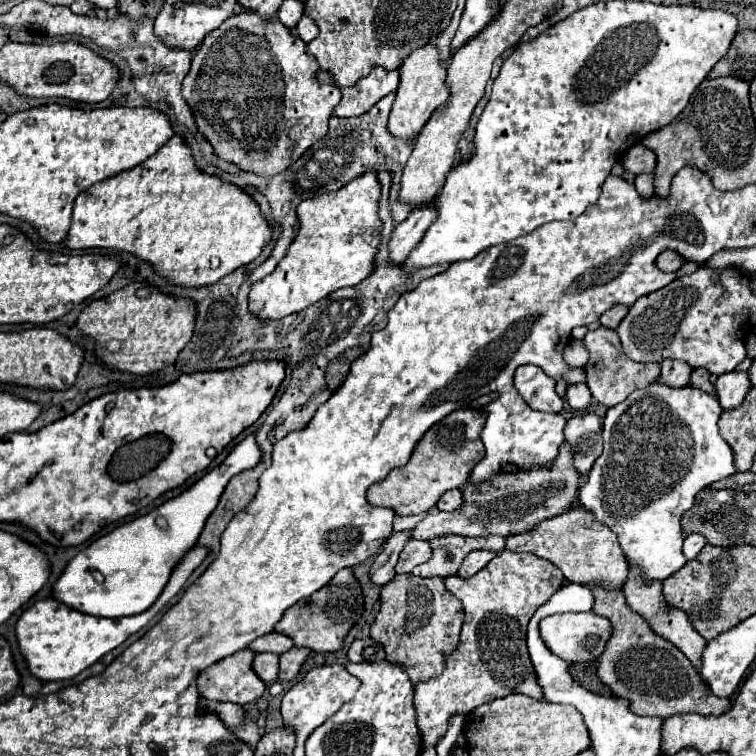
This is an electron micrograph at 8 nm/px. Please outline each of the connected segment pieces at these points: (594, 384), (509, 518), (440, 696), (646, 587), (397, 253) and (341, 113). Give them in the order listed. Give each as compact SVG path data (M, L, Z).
M596 329L596 331L588 331L584 337L584 345L590 353L590 359L584 367L586 371L586 385L592 393L592 397L602 403L604 407L614 407L618 405L622 399L626 399L632 391L636 389L644 389L648 383L654 383L658 379L660 373L660 365L658 363L636 363L630 361L628 357L624 357L624 351L620 347L620 339L616 335L616 331L612 329Z
M568 443L560 447L560 455L554 461L552 469L534 469L528 473L504 473L494 477L490 483L464 487L464 503L452 513L432 511L428 513L410 533L410 539L432 539L448 533L468 535L468 537L486 537L486 535L500 535L510 537L514 533L524 533L536 527L540 521L562 515L578 493L580 487L580 473L572 467L572 453Z
M504 549L474 577L462 579L458 575L452 575L444 579L444 585L446 591L450 591L456 599L460 599L464 607L464 623L456 649L450 655L446 655L444 671L428 681L418 681L414 687L416 689L414 705L424 745L436 745L446 735L452 715L468 715L476 707L506 697L510 693L522 693L538 701L542 699L542 689L536 683L536 673L526 649L526 625L530 617L536 613L536 609L544 605L564 585L564 575L554 563L540 559L538 555L510 553L508 549Z
M630 567L628 581L626 581L622 591L626 595L626 601L628 601L630 609L640 613L650 623L654 633L658 633L660 637L666 637L668 641L672 641L690 659L690 663L696 667L696 671L700 675L700 665L702 665L702 653L704 653L704 647L706 647L706 639L700 633L696 633L696 629L690 625L686 613L682 613L680 609L674 609L666 603L666 599L662 595L660 581L642 581L642 571L638 567Z
M430 203L426 209L414 209L408 219L392 231L388 243L388 261L392 265L400 265L408 257L408 253L418 245L418 239L424 237L430 223L434 223L434 217L436 209Z
M374 67L374 71L368 77L360 79L354 87L342 89L342 101L334 109L334 115L342 119L360 117L362 113L370 111L382 97L394 93L398 89L398 81L400 81L398 71Z

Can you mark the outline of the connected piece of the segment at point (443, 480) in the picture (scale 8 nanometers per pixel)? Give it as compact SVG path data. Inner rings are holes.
M464 407L432 425L424 433L422 441L418 441L418 445L414 447L410 461L404 467L394 469L384 481L374 483L368 489L366 499L370 501L370 505L390 507L396 515L404 517L418 515L430 511L438 503L438 497L442 497L442 493L446 493L448 489L464 487L470 471L484 457L484 443L480 441L484 421L486 415L482 411Z

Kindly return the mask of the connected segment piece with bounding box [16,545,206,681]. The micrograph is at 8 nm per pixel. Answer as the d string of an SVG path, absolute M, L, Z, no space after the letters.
M200 545L190 549L186 557L182 557L182 561L172 569L170 583L166 583L168 587L164 587L164 593L158 597L158 601L140 615L130 615L122 619L102 619L102 617L84 615L70 607L66 609L66 605L54 599L36 601L16 621L16 639L20 653L26 659L28 671L40 681L60 681L60 679L76 677L86 667L96 663L102 655L124 643L132 633L140 631L168 603L168 599L172 599L172 595L176 595L184 587L186 579L204 561L204 557L206 557L206 549L202 549Z

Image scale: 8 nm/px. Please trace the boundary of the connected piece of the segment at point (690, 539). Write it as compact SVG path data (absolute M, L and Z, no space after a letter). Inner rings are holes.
M688 535L686 539L684 539L684 547L682 547L682 553L684 553L684 557L690 561L690 559L694 559L698 553L700 553L700 549L706 545L706 539L702 537L702 535Z

